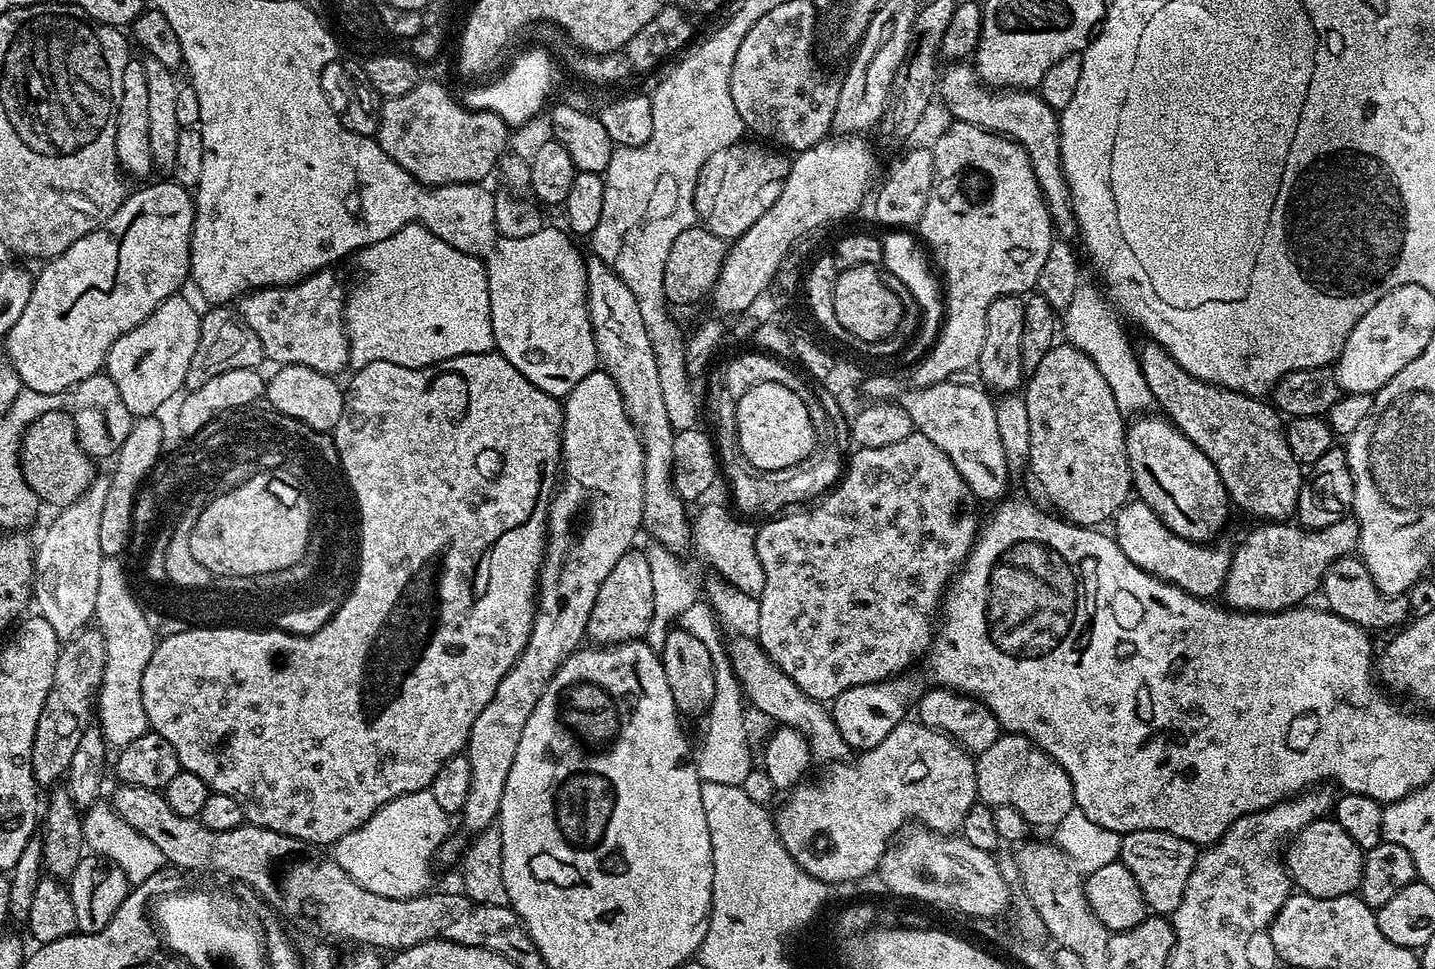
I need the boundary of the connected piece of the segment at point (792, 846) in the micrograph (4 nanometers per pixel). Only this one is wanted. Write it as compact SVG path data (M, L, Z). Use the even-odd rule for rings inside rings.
M906 718L894 726L894 730L890 730L890 734L878 742L878 746L861 751L857 756L860 757L851 763L829 763L825 767L828 769L813 784L797 783L785 795L788 797L784 805L774 812L776 833L780 844L786 846L790 858L794 858L794 862L798 862L806 874L829 886L844 884L847 880L860 880L871 872L873 875L879 869L884 851L893 843L897 833L913 822L941 836L959 833L967 812L978 800L975 759L945 732L928 728L915 719Z

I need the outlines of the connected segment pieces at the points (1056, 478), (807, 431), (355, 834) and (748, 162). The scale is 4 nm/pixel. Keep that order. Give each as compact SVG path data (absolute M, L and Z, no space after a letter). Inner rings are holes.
M1060 342L1052 346L1046 352L1042 361L1038 362L1038 366L1030 373L1022 392L1024 401L1026 402L1026 415L1030 418L1030 430L1027 432L1030 438L1030 454L1028 455L1028 468L1034 479L1040 483L1042 491L1048 495L1048 500L1053 504L1055 511L1059 513L1063 519L1070 524L1080 524L1084 528L1096 528L1104 526L1104 523L1111 521L1116 513L1128 503L1133 495L1132 471L1128 465L1128 455L1126 454L1126 416L1120 411L1117 400L1113 396L1113 391L1106 383L1106 378L1099 373L1094 362L1091 362L1089 356L1080 348L1076 348L1066 342Z
M762 382L758 386L750 386L746 394L742 394L736 401L736 429L738 442L742 454L758 470L782 470L802 462L818 447L816 428L812 424L806 406L802 406L802 398L794 394L794 390L786 390L786 386L778 386L778 382Z
M430 790L411 792L399 796L383 804L376 813L366 821L358 830L350 830L334 845L334 858L354 882L358 882L366 890L374 894L382 894L382 898L414 898L423 896L433 887L432 859L440 848L440 843L448 836L449 813L438 806L434 794Z
M746 141L716 150L703 163L696 179L693 204L697 217L714 235L725 240L735 240L745 233L777 201L789 176L791 161L783 151Z

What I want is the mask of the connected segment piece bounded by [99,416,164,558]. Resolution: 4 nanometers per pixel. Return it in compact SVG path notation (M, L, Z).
M156 416L133 419L130 434L126 434L126 442L122 442L114 457L116 465L110 470L109 490L102 511L102 522L99 523L99 545L103 557L123 557L123 552L128 548L128 539L132 536L132 524L134 525L137 492L162 460L160 451L164 448L164 428L158 421Z

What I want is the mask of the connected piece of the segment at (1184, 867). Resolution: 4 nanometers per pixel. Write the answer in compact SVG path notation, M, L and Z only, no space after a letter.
M1138 830L1123 833L1119 863L1124 864L1130 874L1134 874L1134 882L1138 882L1142 890L1145 905L1153 913L1170 914L1182 902L1182 894L1186 890L1186 882L1196 864L1197 855L1197 845L1174 834L1158 830Z

